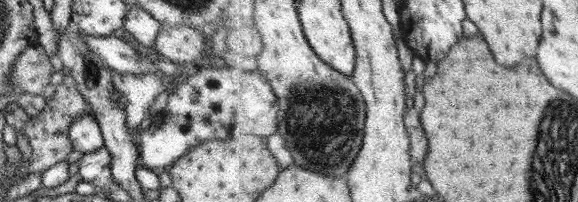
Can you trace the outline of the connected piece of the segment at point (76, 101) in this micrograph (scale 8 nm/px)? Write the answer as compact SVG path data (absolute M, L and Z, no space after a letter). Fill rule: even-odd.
M64 76L61 83L55 86L55 94L52 99L45 101L43 110L37 115L30 116L23 128L22 133L31 147L31 159L26 168L27 176L31 172L44 172L58 161L66 159L71 149L68 140L70 123L87 114L94 119L94 113L83 100L82 93L76 88L76 83L71 77Z

